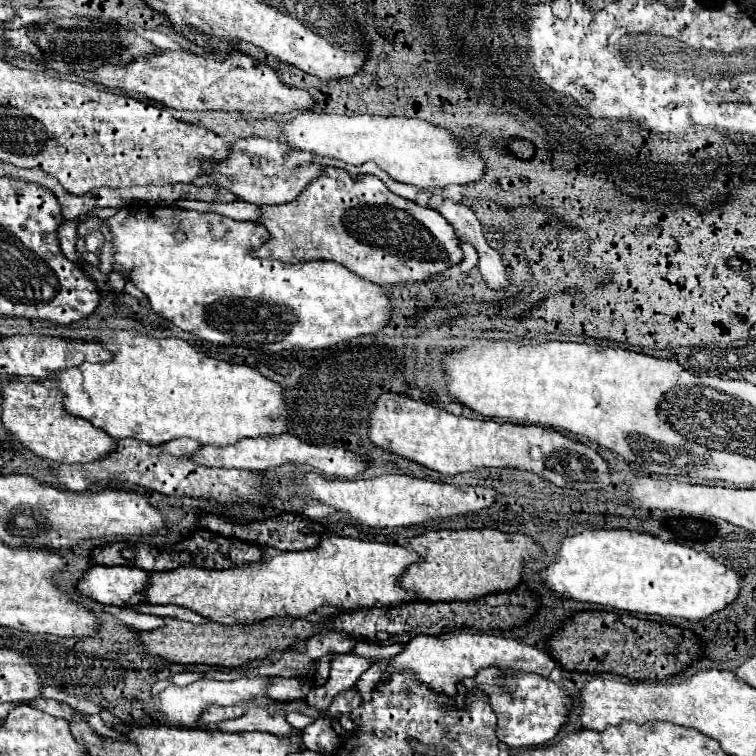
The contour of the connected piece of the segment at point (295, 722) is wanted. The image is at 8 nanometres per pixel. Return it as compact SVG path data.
M291 712L291 714L287 714L287 722L289 722L293 728L297 728L297 730L303 730L305 726L309 726L309 724L313 722L313 718L311 718L311 716L305 716L305 714Z

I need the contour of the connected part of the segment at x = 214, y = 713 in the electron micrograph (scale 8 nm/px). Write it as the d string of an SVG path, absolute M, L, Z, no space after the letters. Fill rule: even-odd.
M207 706L207 710L203 710L203 714L201 714L201 722L211 726L211 724L217 724L217 722L223 722L229 718L239 718L241 714L243 714L241 706L229 706L229 708Z

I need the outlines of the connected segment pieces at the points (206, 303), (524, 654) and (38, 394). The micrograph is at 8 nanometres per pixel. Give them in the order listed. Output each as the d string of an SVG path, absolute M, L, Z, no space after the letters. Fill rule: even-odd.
M131 206L131 208L121 208L115 216L111 216L109 220L109 228L111 234L115 236L115 264L119 266L121 272L125 272L125 276L149 298L151 308L171 320L175 326L179 326L185 332L195 334L201 340L213 342L213 344L221 344L221 346L245 346L251 350L261 350L261 352L297 352L297 350L315 350L315 348L329 348L335 346L341 340L353 340L357 336L367 336L367 334L375 334L377 330L385 328L391 320L391 298L387 294L387 288L373 284L369 280L359 278L357 274L351 274L347 268L343 268L341 264L335 262L303 262L303 264L283 264L277 260L261 260L255 258L251 252L259 250L259 246L263 242L267 242L269 234L267 228L259 226L257 222L237 222L233 218L221 216L217 212L195 212L195 210L183 210L183 208L171 208L171 206Z
M453 632L449 638L435 638L435 636L417 636L415 640L407 642L403 652L393 656L385 668L385 676L391 676L395 670L409 670L415 674L415 680L427 684L437 694L445 694L449 698L457 696L457 686L465 678L473 678L479 668L485 666L499 666L499 668L513 668L523 672L535 672L539 676L549 676L555 668L555 660L529 644L523 644L513 638L493 636L493 634L467 634L467 632Z
M3 382L3 424L33 454L63 464L95 462L115 452L117 446L117 440L107 432L95 428L85 418L67 414L59 388L51 388L45 382Z

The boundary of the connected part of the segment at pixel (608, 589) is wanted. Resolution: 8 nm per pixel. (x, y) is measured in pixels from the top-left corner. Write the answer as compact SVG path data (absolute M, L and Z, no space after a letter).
M585 530L577 536L565 538L557 550L557 560L541 572L541 578L557 594L579 602L601 604L631 614L659 614L665 618L679 616L687 620L703 620L727 608L741 592L741 576L707 552L697 552L695 548L677 542L663 542L653 534L633 530Z

